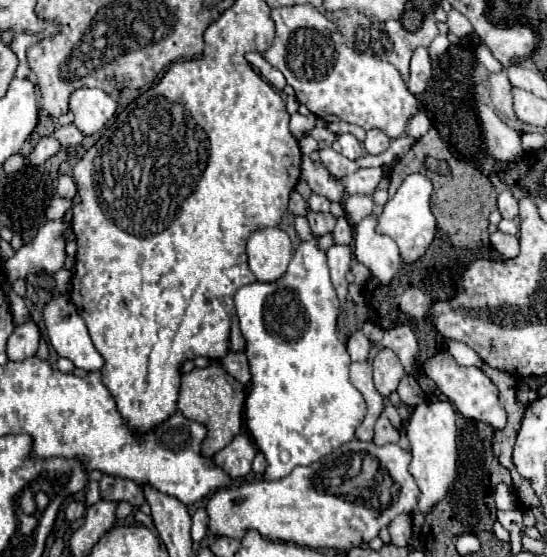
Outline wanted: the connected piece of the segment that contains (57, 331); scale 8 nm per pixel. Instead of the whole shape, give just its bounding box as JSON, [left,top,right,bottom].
[44,294,104,372]

